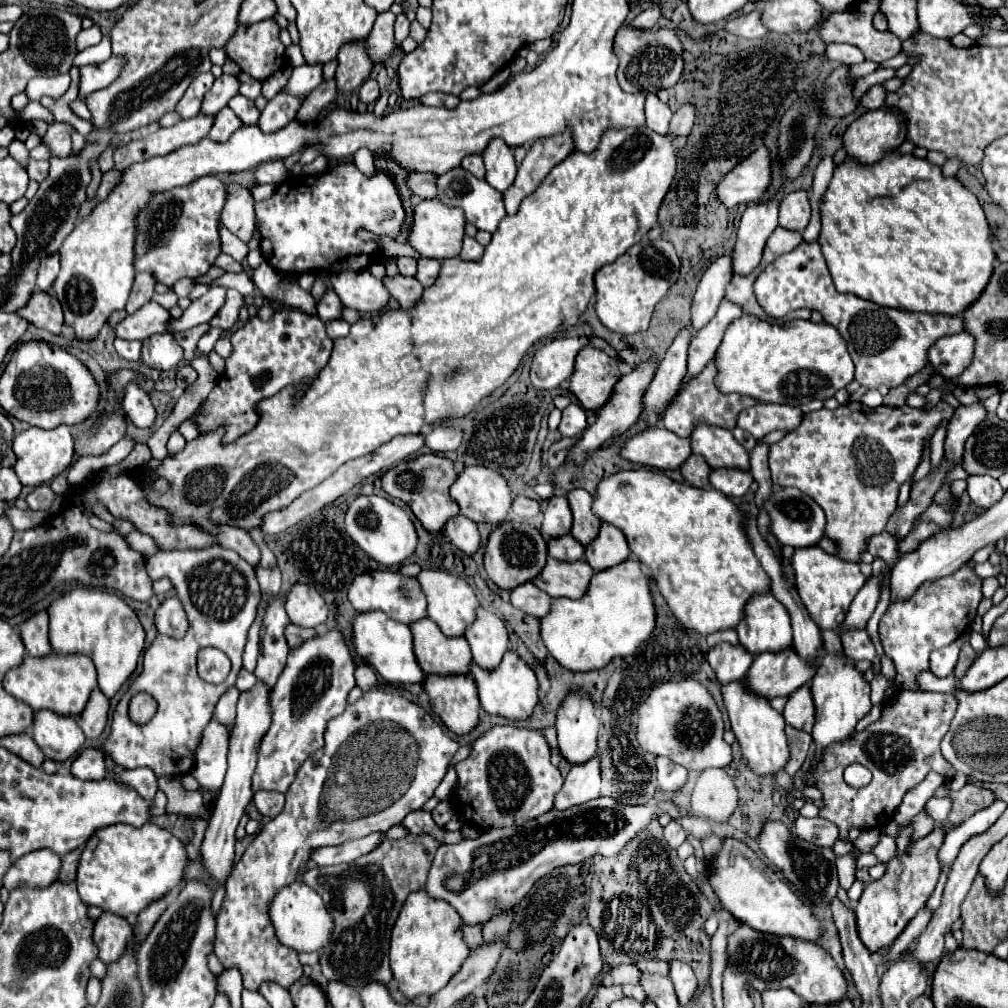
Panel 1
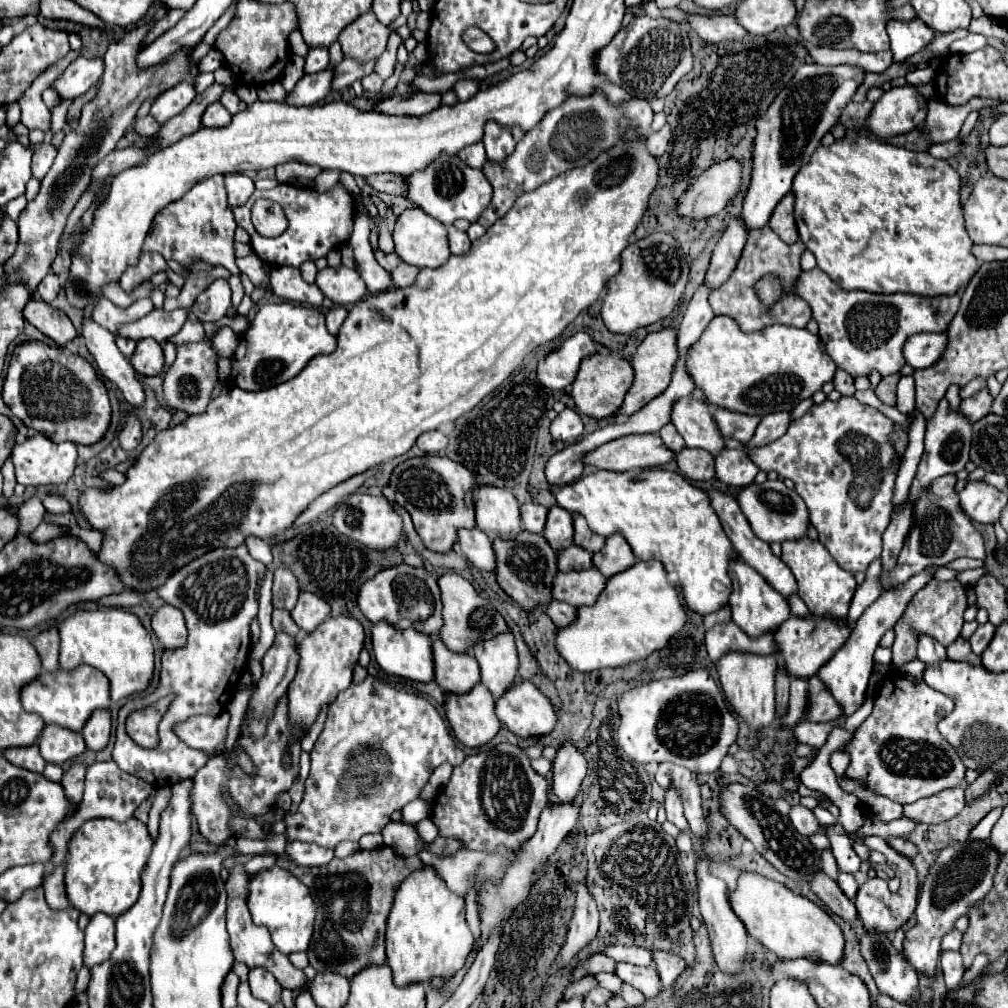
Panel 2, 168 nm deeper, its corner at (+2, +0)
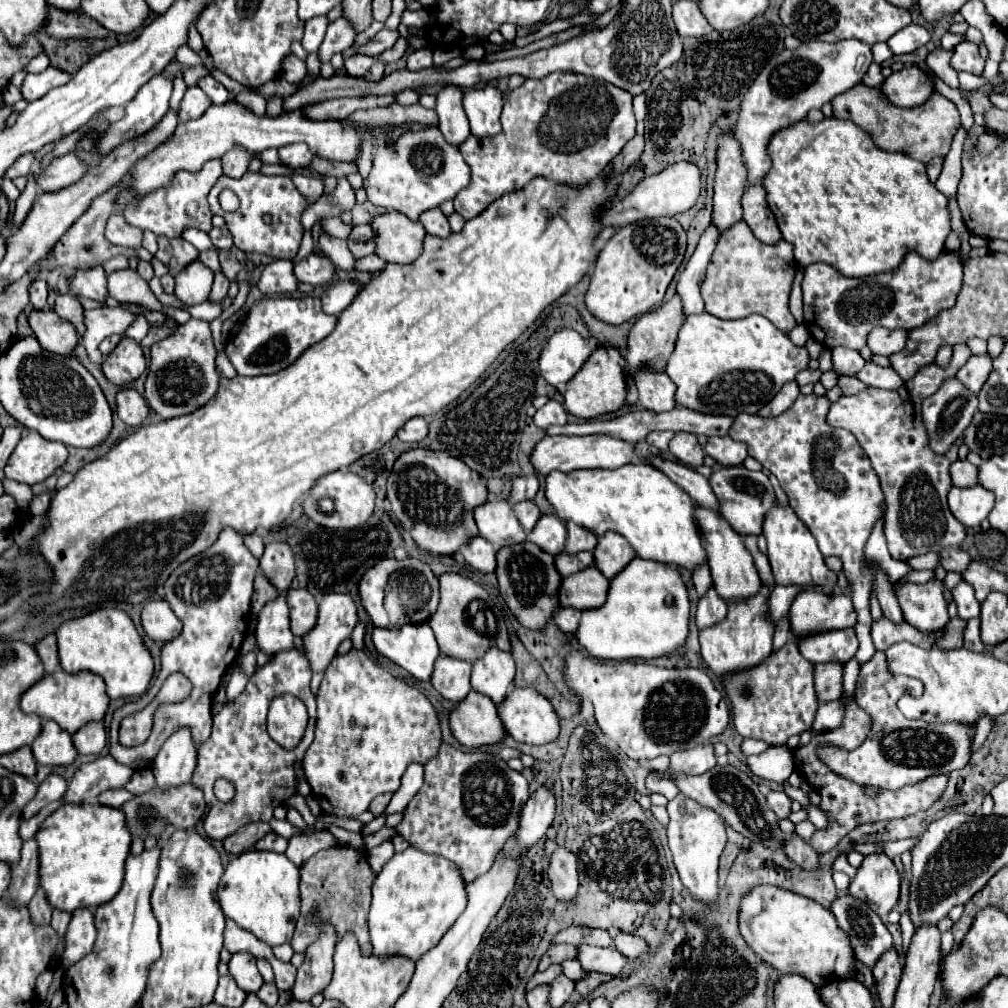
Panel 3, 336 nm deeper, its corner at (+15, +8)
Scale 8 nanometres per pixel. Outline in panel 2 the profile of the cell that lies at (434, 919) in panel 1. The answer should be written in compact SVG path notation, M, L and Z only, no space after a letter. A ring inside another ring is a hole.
M424 865L408 875L398 887L386 919L386 963L394 973L394 983L398 987L428 983L430 975L460 971L470 953L470 943L474 937L464 917L464 899L448 891L434 865Z

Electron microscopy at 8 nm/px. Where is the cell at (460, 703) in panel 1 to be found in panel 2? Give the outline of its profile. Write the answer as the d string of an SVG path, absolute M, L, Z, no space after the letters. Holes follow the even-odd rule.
M482 683L470 695L448 695L446 717L456 739L466 747L482 747L494 739L502 727L494 705L494 697Z

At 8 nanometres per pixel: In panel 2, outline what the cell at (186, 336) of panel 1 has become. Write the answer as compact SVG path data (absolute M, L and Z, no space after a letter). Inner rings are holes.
M206 335L198 343L184 343L178 347L176 361L164 375L166 407L170 407L170 411L184 411L188 415L204 413L216 383L218 383L218 353L212 349L212 339Z

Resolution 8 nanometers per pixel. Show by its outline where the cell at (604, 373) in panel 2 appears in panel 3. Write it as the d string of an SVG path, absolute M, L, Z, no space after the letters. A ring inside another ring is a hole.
M597 347L589 359L583 363L581 371L567 383L567 389L563 393L565 397L565 409L573 413L575 417L583 419L593 419L603 413L617 411L627 395L627 385L625 385L625 359L621 353L613 347Z

